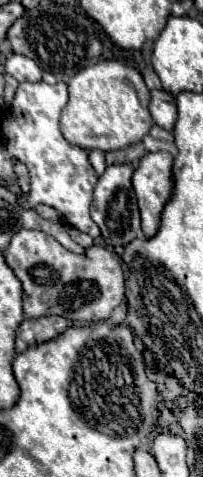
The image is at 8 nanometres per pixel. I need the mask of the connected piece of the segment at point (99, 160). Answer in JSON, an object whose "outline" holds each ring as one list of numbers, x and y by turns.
{"outline":[[91,150,89,160,91,160,91,166,95,168,97,176,101,176,105,172,105,154,101,150]]}

